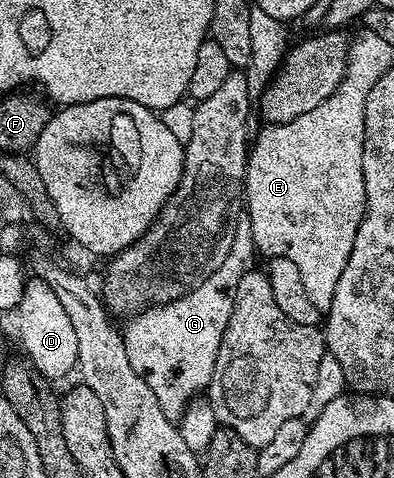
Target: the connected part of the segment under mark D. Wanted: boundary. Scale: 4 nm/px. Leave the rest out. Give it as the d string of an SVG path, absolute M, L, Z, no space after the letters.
M29 279L25 282L22 301L16 307L17 329L21 332L21 345L24 356L38 369L43 376L50 379L65 377L77 368L79 343L75 340L75 331L71 328L71 318L63 303L59 303L59 295L46 281Z

